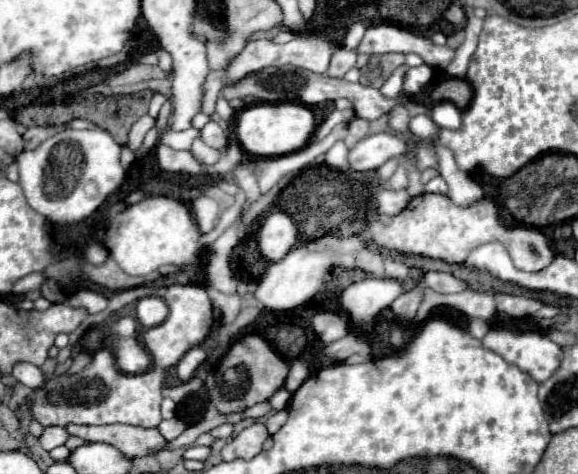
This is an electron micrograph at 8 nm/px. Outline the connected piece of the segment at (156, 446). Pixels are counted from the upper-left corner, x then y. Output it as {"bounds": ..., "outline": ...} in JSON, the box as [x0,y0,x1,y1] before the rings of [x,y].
{"bounds":[66,424,166,458],"outline":[[[68,424],[66,426],[70,436],[82,438],[86,442],[104,442],[128,458],[136,456],[146,456],[150,452],[160,450],[166,440],[156,428],[140,428],[140,426],[128,426],[128,424],[110,424],[110,425],[76,425]]]}

